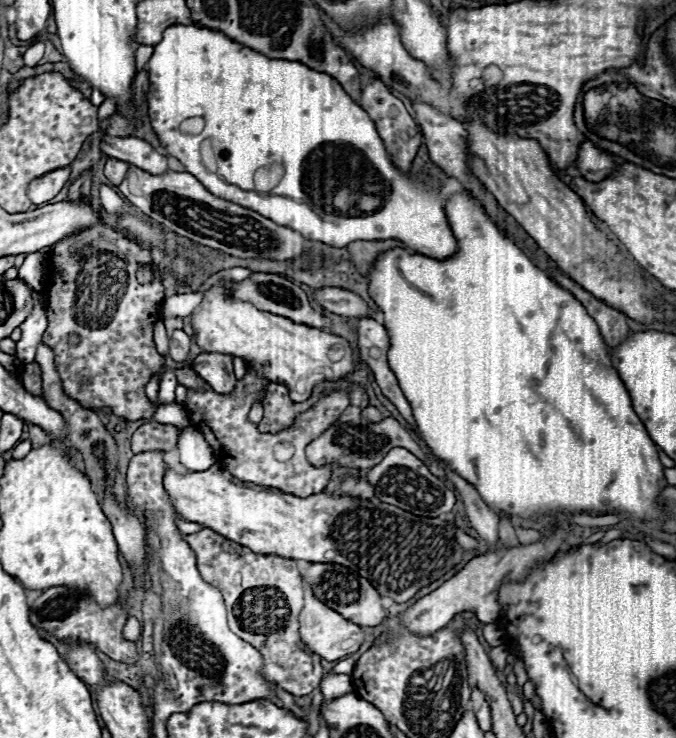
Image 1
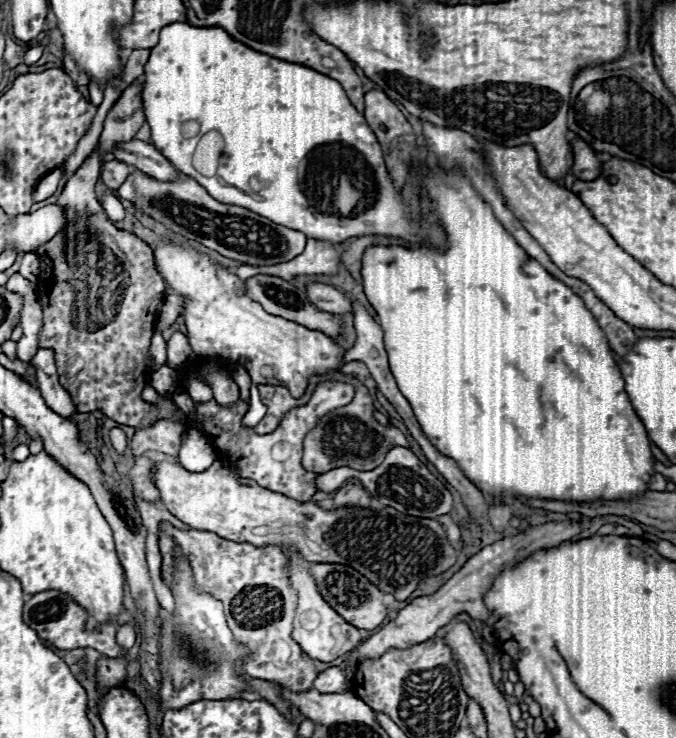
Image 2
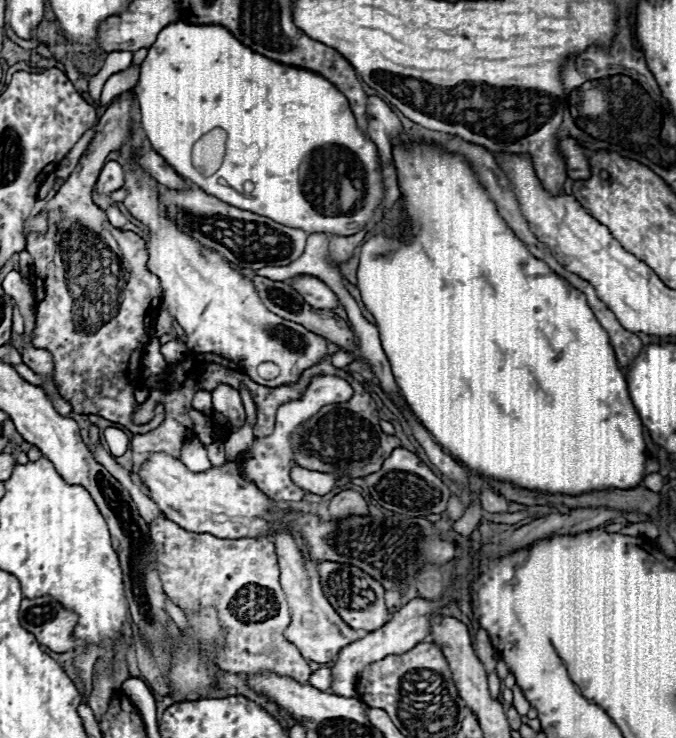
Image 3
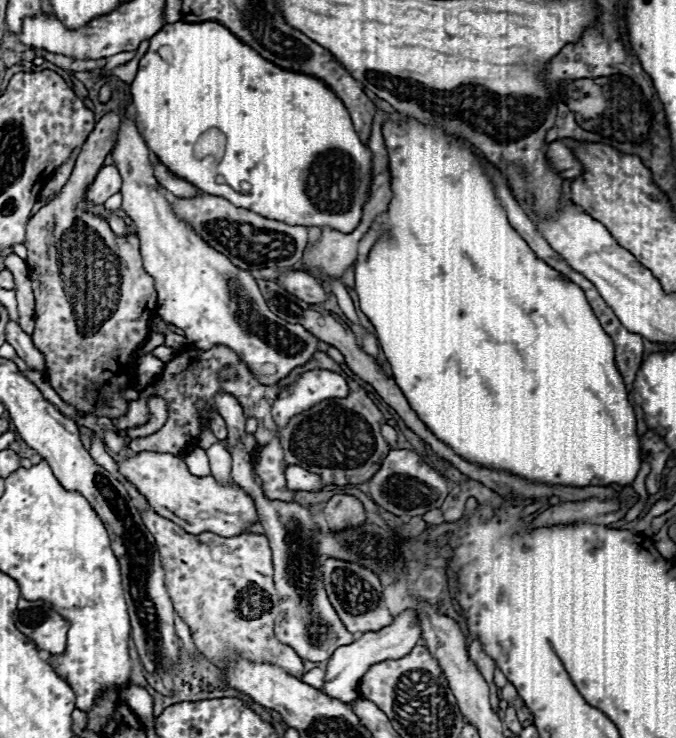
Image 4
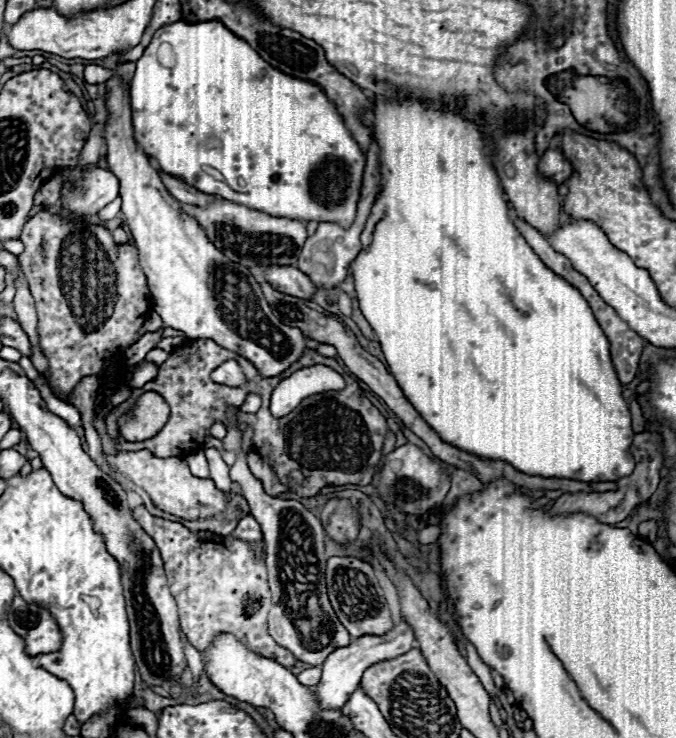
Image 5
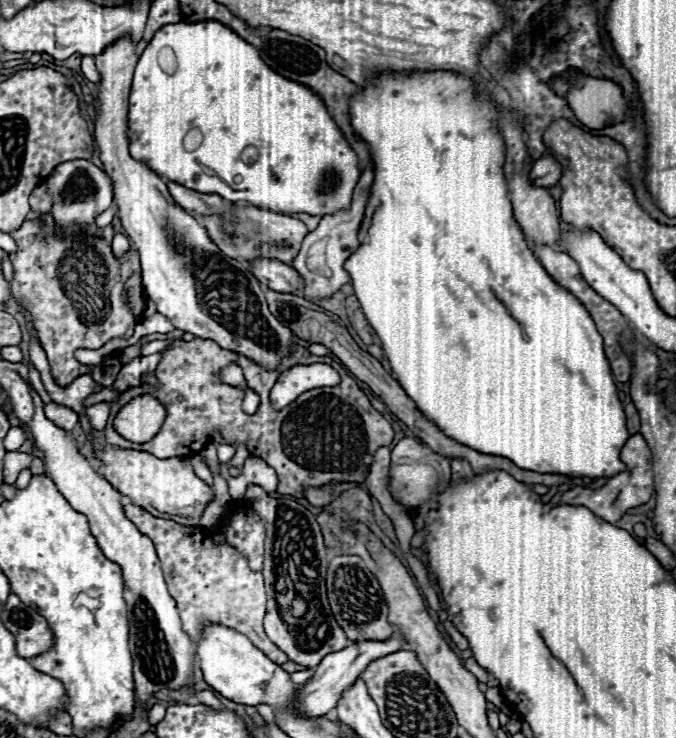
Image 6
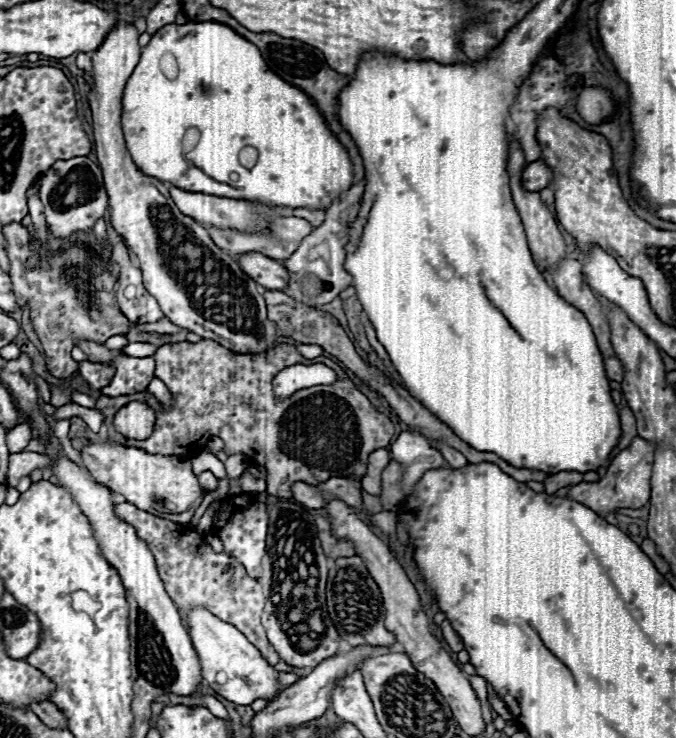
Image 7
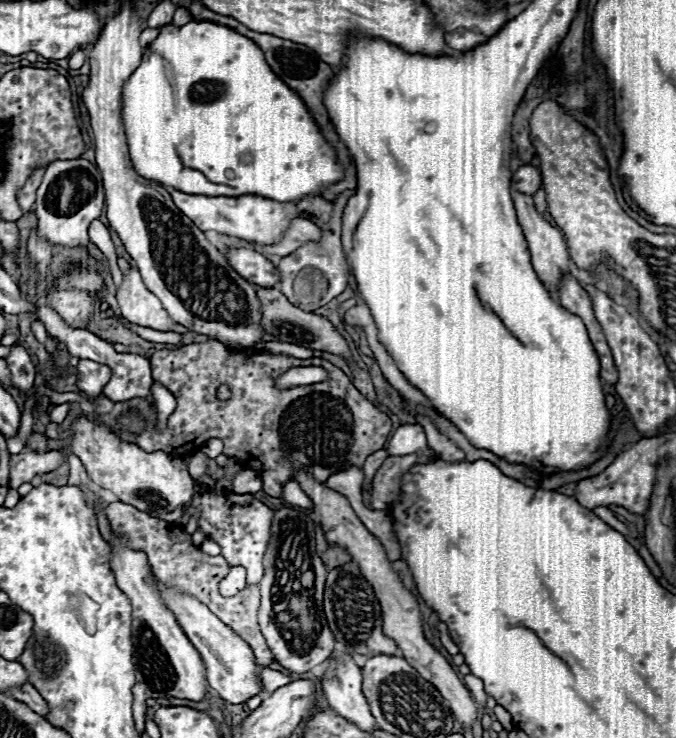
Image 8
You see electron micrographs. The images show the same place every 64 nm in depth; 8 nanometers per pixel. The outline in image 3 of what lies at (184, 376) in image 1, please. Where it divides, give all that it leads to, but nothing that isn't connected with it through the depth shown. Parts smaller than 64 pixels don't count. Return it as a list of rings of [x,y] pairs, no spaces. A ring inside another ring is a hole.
[[[198,390],[198,392],[194,394],[192,402],[194,402],[196,410],[200,410],[200,412],[206,412],[206,414],[208,414],[208,408],[212,406],[212,394],[210,394],[210,392],[206,392],[206,390]]]

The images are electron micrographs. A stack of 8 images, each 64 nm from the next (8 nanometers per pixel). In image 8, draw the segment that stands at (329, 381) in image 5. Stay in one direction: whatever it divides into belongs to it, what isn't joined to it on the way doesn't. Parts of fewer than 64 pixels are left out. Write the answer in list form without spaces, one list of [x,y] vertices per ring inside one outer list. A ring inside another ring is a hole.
[[[296,366],[286,370],[276,378],[276,388],[288,390],[294,386],[308,386],[308,384],[320,384],[328,380],[328,372],[320,366]]]

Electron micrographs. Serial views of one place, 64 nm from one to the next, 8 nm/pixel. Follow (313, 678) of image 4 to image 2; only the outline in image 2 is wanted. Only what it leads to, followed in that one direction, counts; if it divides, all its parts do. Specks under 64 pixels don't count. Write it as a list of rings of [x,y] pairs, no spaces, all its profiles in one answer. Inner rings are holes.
[[[334,666],[334,668],[328,668],[328,670],[324,670],[324,672],[318,674],[318,678],[314,682],[314,688],[318,692],[324,692],[324,694],[340,694],[340,692],[348,690],[348,684],[346,684],[344,672],[340,672]]]

